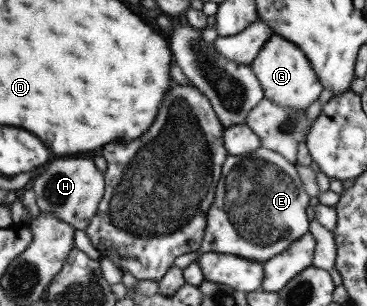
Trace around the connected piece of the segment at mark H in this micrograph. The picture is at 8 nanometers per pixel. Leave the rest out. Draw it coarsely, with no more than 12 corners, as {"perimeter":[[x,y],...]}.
{"perimeter":[[61,156],[32,184],[38,210],[87,227],[104,193],[92,159]]}

